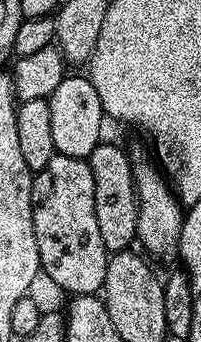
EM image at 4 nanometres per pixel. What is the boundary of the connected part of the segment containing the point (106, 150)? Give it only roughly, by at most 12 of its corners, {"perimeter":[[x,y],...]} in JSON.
{"perimeter":[[119,146],[90,156],[97,228],[108,252],[137,238],[135,168]]}

